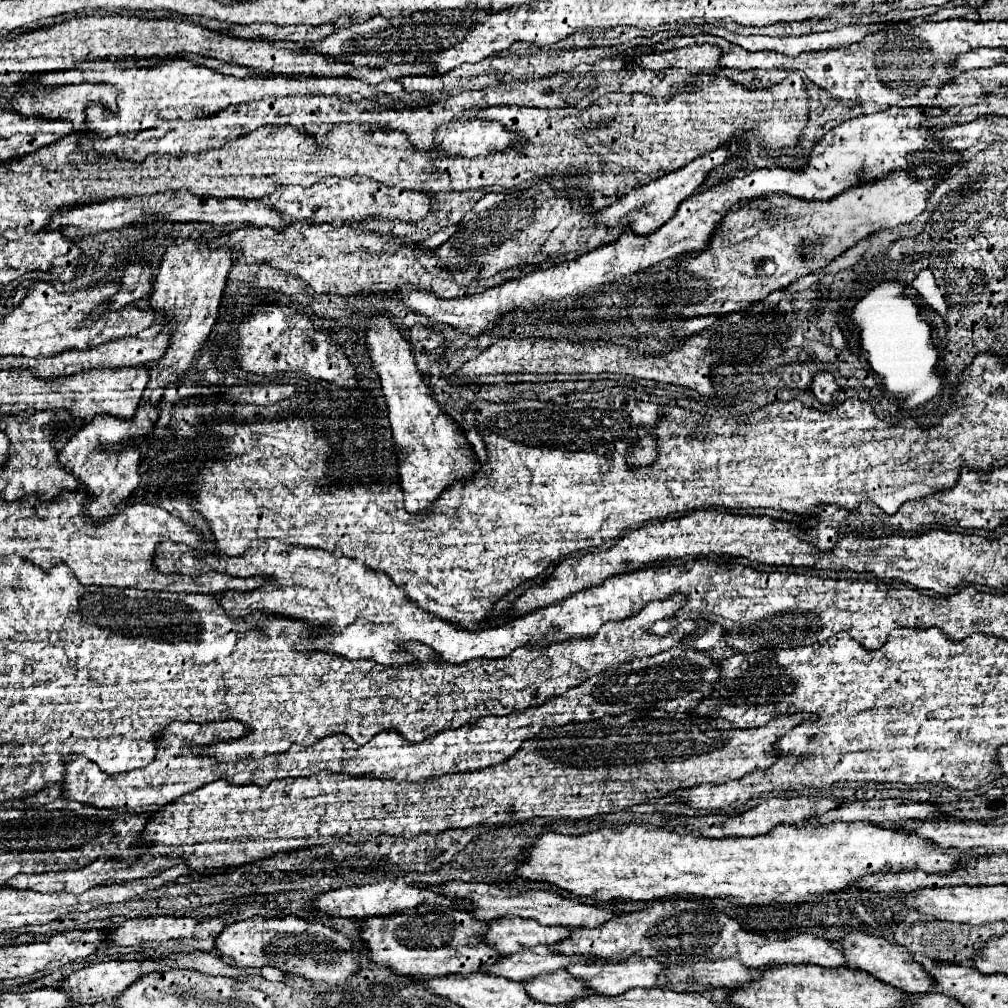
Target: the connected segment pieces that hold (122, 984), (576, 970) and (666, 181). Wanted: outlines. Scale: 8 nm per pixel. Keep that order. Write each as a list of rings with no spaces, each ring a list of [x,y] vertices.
[[[130,960],[130,962],[100,962],[96,966],[70,974],[62,990],[76,1002],[90,1004],[94,1000],[112,1000],[124,992],[134,980],[160,970],[162,960]]]
[[[632,956],[628,962],[620,964],[598,960],[590,966],[574,964],[566,968],[566,972],[584,980],[592,990],[604,996],[620,996],[632,988],[658,988],[658,976],[664,970],[666,964],[640,956]]]
[[[716,148],[716,150],[712,150],[712,152],[708,152],[708,154],[700,156],[700,158],[696,158],[694,162],[686,164],[684,168],[680,168],[676,172],[670,172],[670,174],[658,178],[658,180],[652,180],[646,186],[630,190],[626,194],[626,198],[620,198],[618,202],[614,202],[614,204],[598,210],[596,216],[594,216],[594,220],[598,220],[598,224],[608,224],[608,226],[614,228],[626,216],[628,228],[634,234],[640,234],[640,236],[652,234],[652,232],[656,232],[662,224],[666,224],[674,216],[674,212],[680,206],[680,202],[684,202],[688,196],[692,196],[702,186],[702,182],[708,176],[708,172],[712,168],[720,166],[720,164],[724,164],[730,156],[732,156],[732,148]]]

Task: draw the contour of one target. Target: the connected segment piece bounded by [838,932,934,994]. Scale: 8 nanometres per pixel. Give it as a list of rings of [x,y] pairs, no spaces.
[[[850,932],[838,940],[838,948],[842,948],[842,952],[846,952],[846,960],[850,960],[850,966],[872,974],[874,978],[882,980],[884,984],[896,986],[902,992],[924,994],[934,986],[930,974],[922,968],[922,964],[918,964],[912,958],[912,954],[904,946],[890,944],[888,940],[884,940],[880,936],[872,936],[872,934],[864,934],[864,932]]]

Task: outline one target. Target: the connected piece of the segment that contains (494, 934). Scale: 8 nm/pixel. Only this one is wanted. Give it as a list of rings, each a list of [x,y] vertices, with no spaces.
[[[506,916],[490,922],[486,944],[496,948],[504,956],[526,948],[536,948],[540,944],[554,946],[568,936],[570,936],[570,928],[564,926],[544,926],[534,920]]]

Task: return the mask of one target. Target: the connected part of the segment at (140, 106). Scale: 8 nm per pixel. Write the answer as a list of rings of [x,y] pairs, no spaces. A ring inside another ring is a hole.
[[[104,58],[98,62],[96,68],[82,70],[82,82],[92,84],[112,84],[118,90],[118,110],[112,112],[110,108],[102,104],[90,104],[86,108],[86,120],[84,126],[88,132],[110,138],[114,134],[126,134],[126,132],[140,132],[148,128],[156,128],[164,120],[194,120],[204,118],[214,112],[220,112],[232,104],[242,104],[270,98],[270,96],[290,96],[290,94],[324,94],[324,96],[338,96],[346,98],[352,94],[360,94],[364,98],[371,98],[378,92],[384,92],[388,96],[402,96],[404,103],[411,104],[420,100],[422,94],[408,94],[404,92],[402,84],[396,80],[382,82],[374,86],[374,92],[370,85],[354,78],[306,78],[306,76],[248,76],[248,78],[234,78],[226,76],[218,70],[198,66],[188,58],[156,58],[154,66],[142,68],[136,66],[130,58]]]

